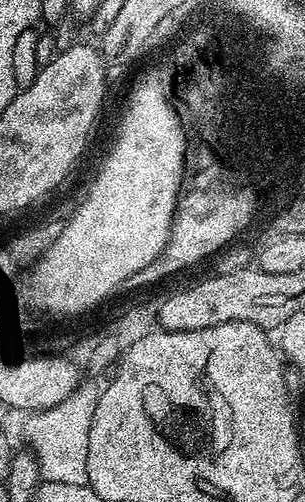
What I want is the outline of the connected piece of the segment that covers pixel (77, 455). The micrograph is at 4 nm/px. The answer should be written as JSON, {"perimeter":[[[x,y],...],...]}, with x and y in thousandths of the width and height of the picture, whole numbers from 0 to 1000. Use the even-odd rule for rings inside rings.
{"perimeter":[[[262,769],[210,801],[157,813],[157,825],[108,823],[85,845],[85,869],[98,875],[95,898],[125,916],[134,954],[226,964],[282,964],[289,952],[289,857],[302,849],[302,825],[315,817],[315,781],[305,771]],[[243,797],[269,797],[269,813],[243,813]],[[164,829],[216,829],[216,861],[243,861],[243,873],[164,876]]]}

